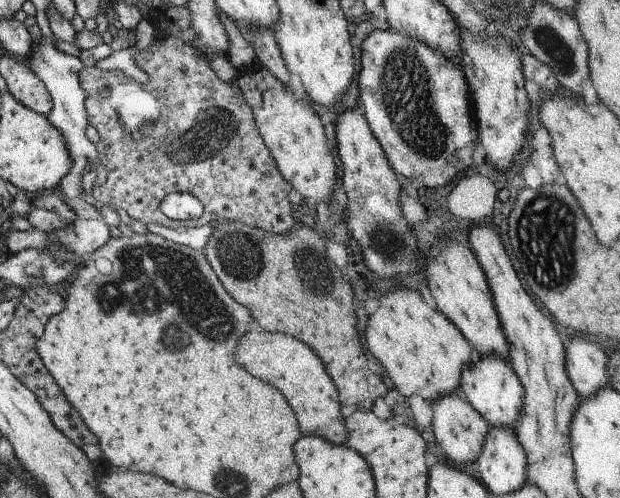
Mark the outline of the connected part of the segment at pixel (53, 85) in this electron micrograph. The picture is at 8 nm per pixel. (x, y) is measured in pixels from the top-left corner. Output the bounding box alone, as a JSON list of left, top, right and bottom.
[27,36,98,200]

